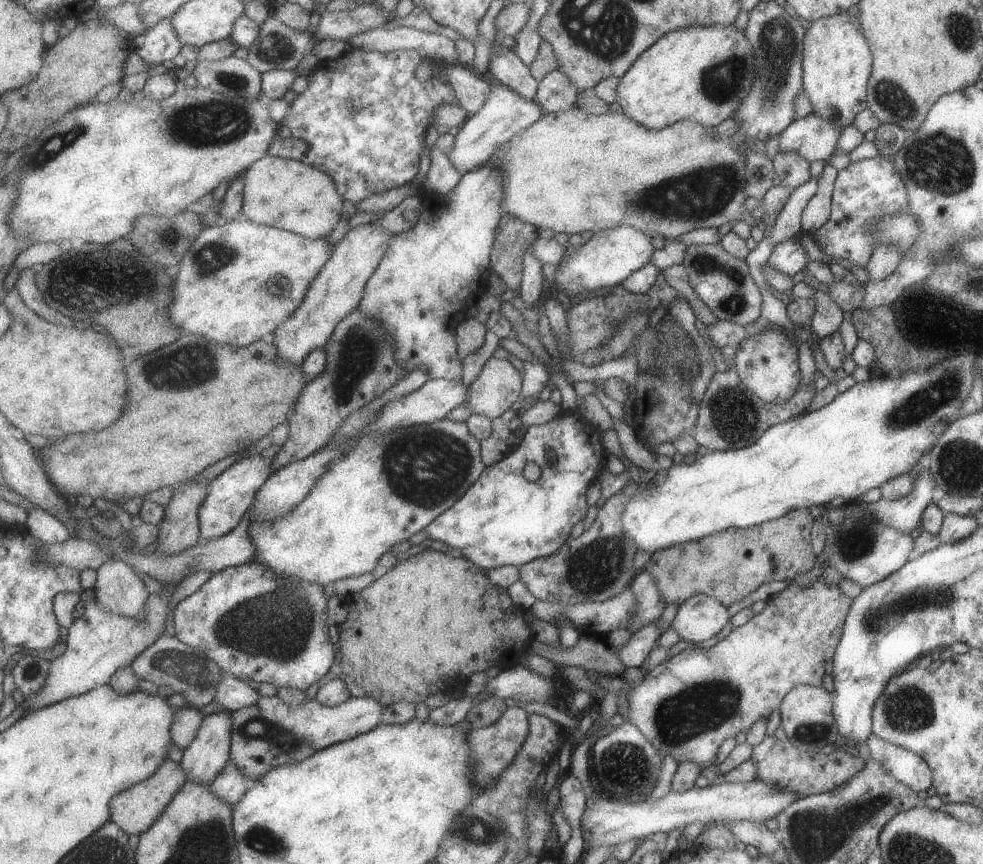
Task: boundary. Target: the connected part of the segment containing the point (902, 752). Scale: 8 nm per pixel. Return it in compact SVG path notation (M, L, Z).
M872 734L867 741L871 760L880 764L888 775L912 791L927 791L932 786L932 770L911 751L889 744Z

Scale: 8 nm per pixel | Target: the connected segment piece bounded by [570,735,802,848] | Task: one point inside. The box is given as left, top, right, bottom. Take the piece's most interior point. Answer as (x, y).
(606, 821)

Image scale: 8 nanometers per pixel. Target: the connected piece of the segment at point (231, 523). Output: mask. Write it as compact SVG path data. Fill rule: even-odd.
M262 454L252 455L234 463L210 484L210 494L201 508L202 537L205 540L216 540L230 534L240 526L245 516L251 513L258 492L276 474L274 457Z

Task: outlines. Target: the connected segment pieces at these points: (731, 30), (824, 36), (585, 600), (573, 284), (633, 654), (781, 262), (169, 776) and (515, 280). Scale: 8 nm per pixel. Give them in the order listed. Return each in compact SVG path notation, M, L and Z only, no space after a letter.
M734 25L691 27L669 32L648 48L632 64L627 75L619 79L616 88L618 99L615 102L622 107L623 113L647 130L658 131L684 120L704 128L714 128L724 120L733 118L741 101L749 94L755 80L754 61L751 45L743 30L736 30Z
M847 12L819 19L806 30L803 39L803 90L812 103L813 114L833 123L838 130L853 125L856 115L868 108L867 87L872 68L873 57L859 21L852 19Z
M624 484L616 494L612 494L601 507L592 526L588 528L583 535L570 539L564 544L560 552L548 558L538 559L522 568L522 581L528 584L528 588L536 594L539 600L560 602L564 604L588 604L599 603L614 598L620 592L624 592L626 587L630 586L635 578L636 564L634 564L634 556L638 552L634 540L630 540L628 536L624 536L624 528L622 528L622 512L626 510L626 504L636 496L637 487L630 484Z
M628 225L595 232L566 264L559 265L556 278L551 281L553 289L559 287L569 296L582 296L584 292L615 287L646 264L650 264L654 249L649 236Z
M658 618L656 622L635 631L634 636L631 636L624 646L617 649L616 654L622 660L622 664L625 664L626 667L642 667L644 660L650 654L650 650L652 651L652 648L656 645L656 640L664 632L660 629L660 618Z
M796 237L775 244L774 250L767 260L770 268L792 277L800 271L806 272L808 262L808 254Z
M169 757L164 765L150 779L136 784L133 788L120 792L111 801L112 821L118 824L128 835L138 837L150 831L164 815L174 798L187 784L189 777L182 765Z
M506 214L500 224L493 254L493 268L501 274L510 289L520 290L520 297L525 277L526 250L539 236L537 226L512 214Z

